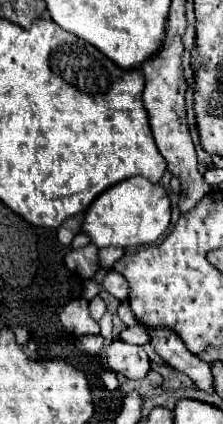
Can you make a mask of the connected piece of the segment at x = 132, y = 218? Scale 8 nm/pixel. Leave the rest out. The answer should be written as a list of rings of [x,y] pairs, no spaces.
[[[131,177],[111,189],[103,191],[85,211],[81,233],[85,233],[91,243],[99,249],[103,247],[137,247],[155,243],[169,227],[171,221],[171,203],[167,191],[159,185],[151,185],[143,177]]]

